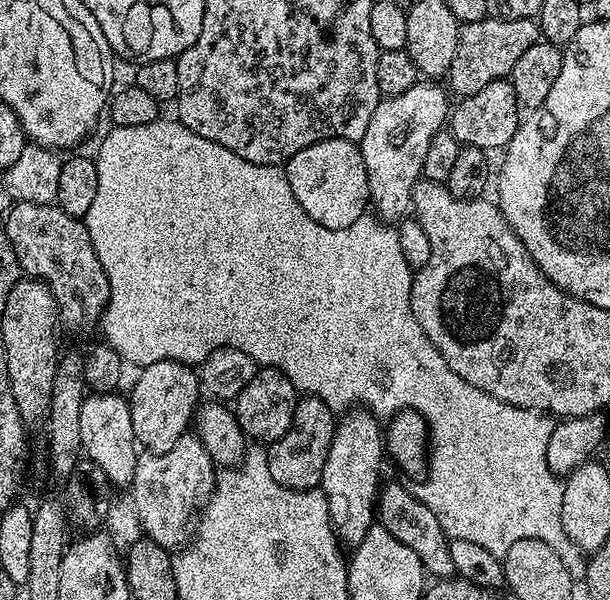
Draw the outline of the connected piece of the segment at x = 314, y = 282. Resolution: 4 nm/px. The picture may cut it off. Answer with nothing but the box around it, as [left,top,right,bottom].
[82,118,588,581]

